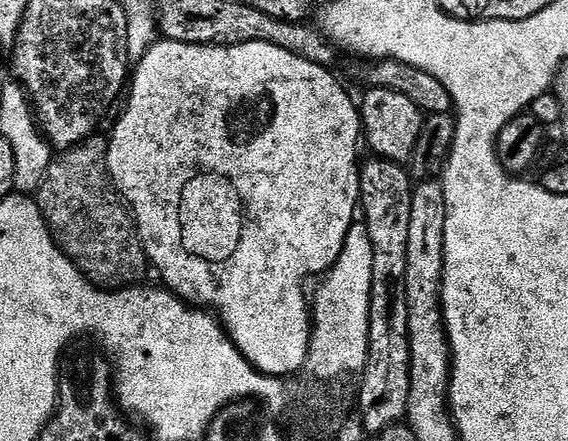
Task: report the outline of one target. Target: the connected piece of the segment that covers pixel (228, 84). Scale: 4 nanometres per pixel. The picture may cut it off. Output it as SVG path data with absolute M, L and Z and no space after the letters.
M158 41L158 42L155 42L155 44L154 44L154 46L152 46L152 47L149 47L149 49L147 49L147 51L146 51L146 52L145 52L145 53L144 53L144 57L143 57L143 58L142 58L142 59L139 59L139 60L137 60L137 63L136 63L136 66L135 66L135 67L134 67L134 68L133 68L133 71L132 71L132 74L131 74L131 75L130 75L130 76L129 76L129 79L128 79L128 95L129 95L129 91L130 91L130 100L128 100L128 101L127 101L127 103L126 103L126 108L124 108L124 109L123 109L123 111L122 111L122 116L120 116L120 117L119 117L119 119L118 119L118 120L116 120L116 121L115 121L115 123L114 123L114 132L112 132L112 133L111 133L111 135L108 135L108 142L107 142L107 144L106 144L106 169L107 169L107 171L109 171L109 172L110 172L110 180L111 180L111 181L112 181L112 182L113 182L113 183L114 183L114 187L115 187L115 189L117 189L117 191L118 191L118 193L119 193L119 195L121 195L121 196L122 196L122 198L123 198L123 200L125 200L125 202L126 202L126 203L127 203L127 204L128 204L128 206L129 206L129 208L130 208L130 210L131 210L131 212L132 212L132 214L133 214L133 217L134 217L134 222L135 222L135 224L136 224L136 226L137 226L137 229L138 229L138 236L139 236L139 237L140 237L140 241L141 241L141 242L142 242L142 247L143 247L143 248L144 248L144 250L145 250L145 251L146 251L146 258L147 258L147 260L148 260L148 263L149 263L149 266L150 266L150 267L151 267L151 268L153 268L153 270L154 270L154 267L155 267L155 269L156 269L156 270L158 270L158 275L159 275L159 277L160 277L160 278L162 278L162 279L163 279L163 281L162 281L162 280L161 280L161 282L162 282L162 283L163 283L163 284L165 284L165 286L166 286L166 287L167 287L167 288L169 288L169 290L171 290L171 291L173 291L173 292L174 292L174 294L175 294L175 295L177 295L177 296L178 296L178 298L179 298L179 299L183 299L183 301L185 301L185 302L186 302L186 303L189 303L189 304L191 304L191 305L193 305L193 306L195 306L195 307L197 307L197 308L199 308L199 309L209 309L209 310L210 310L210 311L211 311L211 312L213 312L213 314L214 314L214 315L215 315L215 316L217 316L217 318L218 318L218 319L219 319L219 320L220 320L220 322L221 322L221 324L222 324L222 326L223 326L223 327L225 327L225 329L226 329L226 334L227 334L227 335L229 335L229 336L230 336L230 340L232 340L232 341L233 341L233 342L234 342L234 344L235 344L235 345L237 345L237 346L238 346L238 351L239 351L239 353L240 353L240 354L242 354L242 355L243 355L243 357L244 357L244 358L246 358L246 360L248 360L248 362L249 362L249 363L251 363L251 365L252 365L252 366L254 366L254 369L255 369L255 371L260 371L260 372L262 372L262 374L264 374L264 375L268 375L268 376L271 376L271 377L287 377L287 376L286 376L286 375L290 375L290 374L292 374L292 373L293 373L293 371L299 371L299 372L301 372L301 371L302 371L302 370L303 370L303 368L305 368L305 366L306 366L306 358L307 358L307 357L308 357L308 349L309 349L309 348L310 348L310 329L311 329L311 326L312 326L312 307L311 307L311 304L310 304L310 303L309 303L309 302L308 302L308 291L305 291L305 289L304 289L304 288L302 288L302 286L304 286L304 285L305 285L305 283L306 283L306 278L308 278L308 277L309 277L309 275L314 275L314 276L313 276L313 277L321 277L321 276L323 276L323 275L325 275L325 274L326 274L326 272L327 272L327 271L329 271L329 269L330 269L330 267L331 267L331 265L332 265L332 264L334 264L334 263L335 263L335 262L336 262L336 261L337 261L337 259L338 259L338 258L339 258L339 257L340 257L340 253L341 253L341 252L342 252L342 250L343 250L343 249L344 249L344 241L345 241L345 240L346 240L346 234L347 234L347 233L348 233L348 229L349 229L349 228L350 228L350 227L352 227L352 226L354 226L354 224L355 224L355 222L356 222L356 212L357 212L357 211L358 211L358 210L359 210L359 207L360 207L360 177L359 177L359 176L358 176L358 172L359 172L359 170L360 170L360 158L359 158L359 159L358 159L358 143L359 143L359 147L360 147L360 140L361 140L361 139L362 139L362 138L363 138L363 133L362 133L362 116L361 116L361 114L360 114L360 107L359 107L359 104L358 104L358 103L357 103L357 102L355 102L355 100L354 100L354 103L353 103L353 101L352 101L352 100L350 100L350 95L349 95L349 93L348 93L348 92L346 92L346 91L345 91L345 89L344 89L344 88L342 88L342 83L341 83L341 81L340 81L340 80L338 80L338 79L337 79L337 77L336 77L336 76L334 76L334 75L333 75L333 74L334 74L334 73L335 73L335 72L334 72L334 71L333 71L333 70L331 70L331 68L328 68L328 67L321 67L321 66L320 66L320 65L316 65L316 64L315 64L315 63L313 63L313 62L312 62L312 61L308 61L308 60L307 60L307 59L305 59L305 58L304 58L304 57L300 57L300 56L299 56L299 55L297 55L297 54L296 54L296 53L292 53L292 52L291 52L291 51L289 51L289 50L288 50L288 49L284 49L284 48L283 48L283 47L281 47L281 46L280 46L280 45L268 45L268 44L267 44L267 43L241 43L241 44L240 44L240 45L232 45L232 46L231 46L231 47L216 47L216 46L213 46L213 47L201 47L201 46L200 46L200 45L192 45L192 44L191 44L191 43L171 43L171 42L169 42L169 41Z

